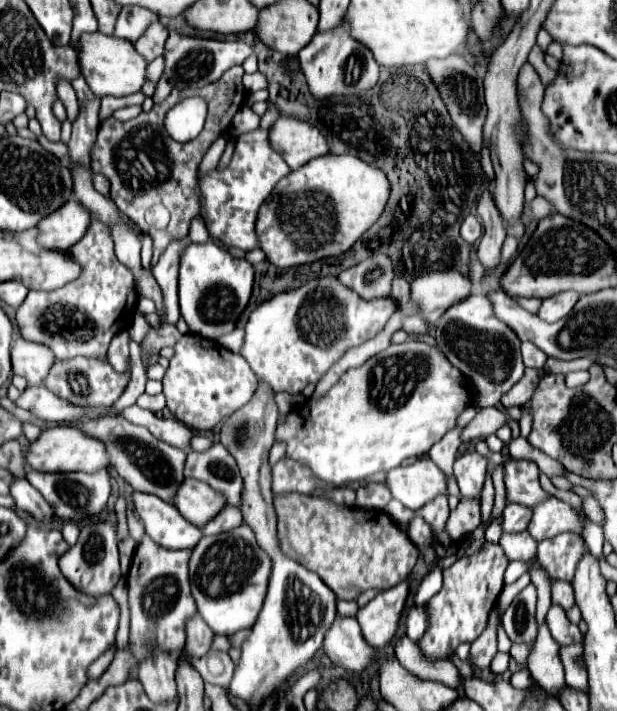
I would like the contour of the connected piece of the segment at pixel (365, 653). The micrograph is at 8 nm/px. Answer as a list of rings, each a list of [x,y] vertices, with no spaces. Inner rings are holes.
[[[336,617],[330,625],[324,645],[324,653],[330,661],[346,671],[362,671],[370,665],[376,651],[364,643],[358,621],[354,617]]]

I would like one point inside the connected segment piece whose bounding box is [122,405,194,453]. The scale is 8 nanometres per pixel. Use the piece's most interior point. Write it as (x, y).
(171, 431)

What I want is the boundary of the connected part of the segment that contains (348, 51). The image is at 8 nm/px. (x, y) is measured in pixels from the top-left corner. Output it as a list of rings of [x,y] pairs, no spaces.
[[[348,21],[334,31],[316,33],[314,39],[304,49],[300,49],[298,61],[302,73],[308,79],[308,87],[316,99],[332,95],[358,95],[362,91],[372,89],[378,81],[378,63],[366,45],[352,39]]]

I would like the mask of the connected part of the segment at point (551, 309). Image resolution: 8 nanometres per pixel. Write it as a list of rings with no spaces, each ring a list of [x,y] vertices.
[[[564,291],[562,295],[554,295],[550,299],[544,299],[542,307],[538,309],[536,315],[546,323],[554,323],[554,321],[562,319],[564,315],[568,315],[568,311],[572,311],[578,297],[580,295],[576,295],[574,291]]]

